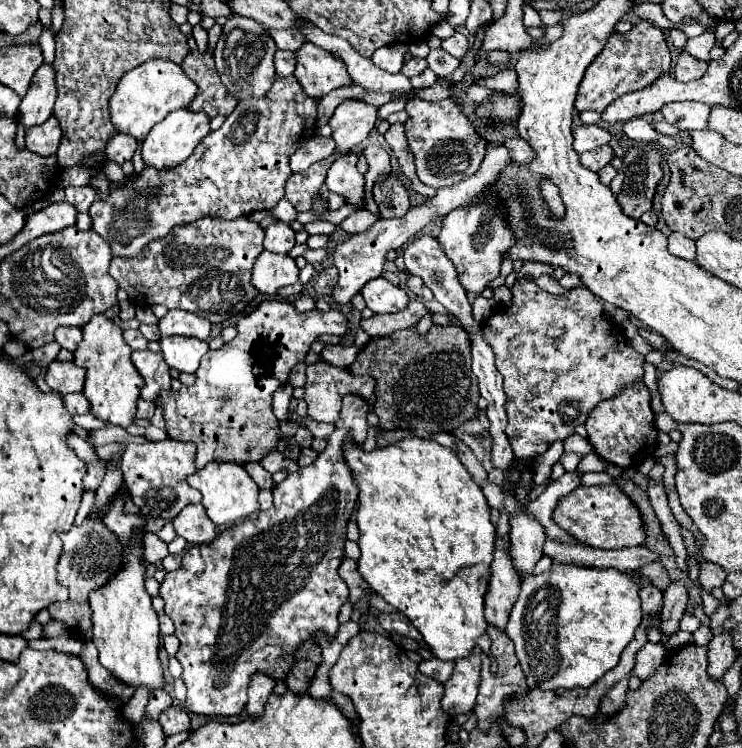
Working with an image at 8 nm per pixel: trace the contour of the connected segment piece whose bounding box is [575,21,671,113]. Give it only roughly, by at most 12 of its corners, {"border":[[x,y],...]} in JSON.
{"border":[[663,31],[613,33],[587,67],[575,109],[601,113],[671,69]]}

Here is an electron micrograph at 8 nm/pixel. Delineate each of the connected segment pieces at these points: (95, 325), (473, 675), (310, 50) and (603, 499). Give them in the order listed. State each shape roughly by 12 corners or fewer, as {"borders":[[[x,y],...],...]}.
{"borders":[[[103,313],[83,327],[91,413],[127,429],[143,377]],[[481,649],[455,661],[441,707],[449,715],[475,705]],[[313,43],[295,51],[311,97],[351,83],[345,63]],[[617,485],[577,487],[553,521],[599,549],[643,545],[639,507]]]}

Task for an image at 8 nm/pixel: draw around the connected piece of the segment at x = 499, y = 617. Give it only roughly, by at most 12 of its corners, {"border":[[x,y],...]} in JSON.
{"border":[[497,537],[485,595],[485,619],[505,629],[521,579]]}

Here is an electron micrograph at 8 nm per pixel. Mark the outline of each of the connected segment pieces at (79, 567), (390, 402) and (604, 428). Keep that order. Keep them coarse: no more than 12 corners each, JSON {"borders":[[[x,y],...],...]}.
{"borders":[[[113,497],[63,539],[57,581],[69,599],[47,609],[79,639],[91,629],[89,593],[125,565],[103,517]],[[463,327],[371,337],[377,447],[471,419],[479,383]],[[645,383],[599,403],[585,427],[595,453],[621,469],[655,453]]]}

